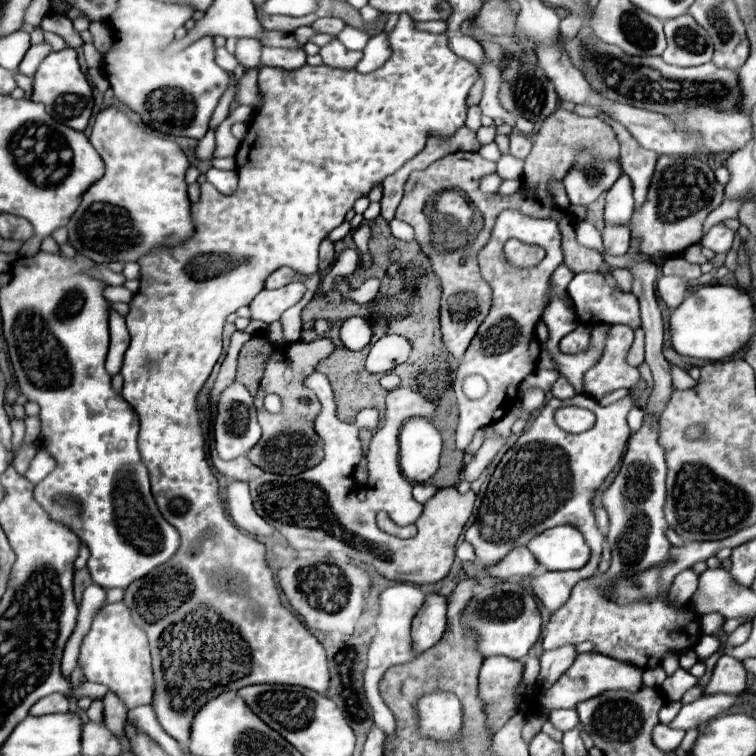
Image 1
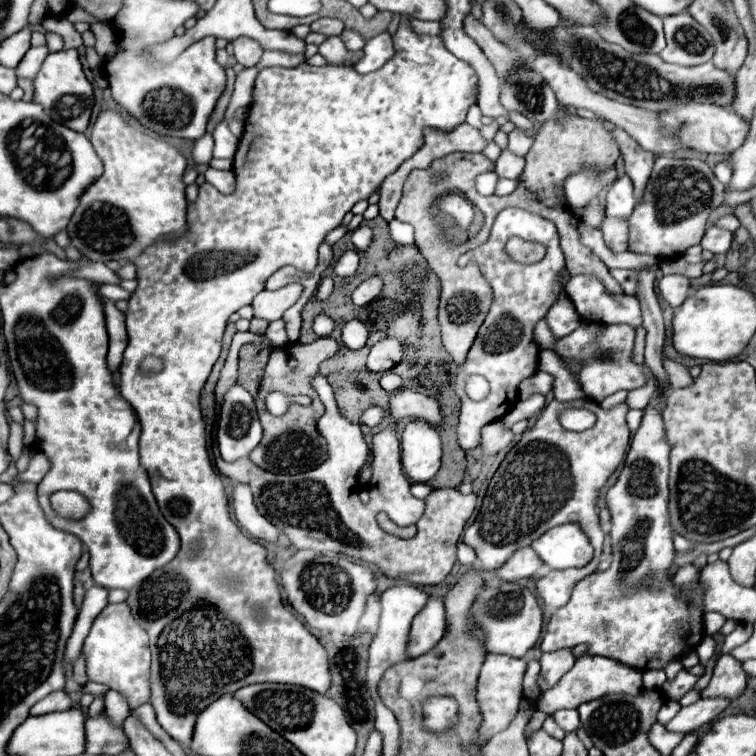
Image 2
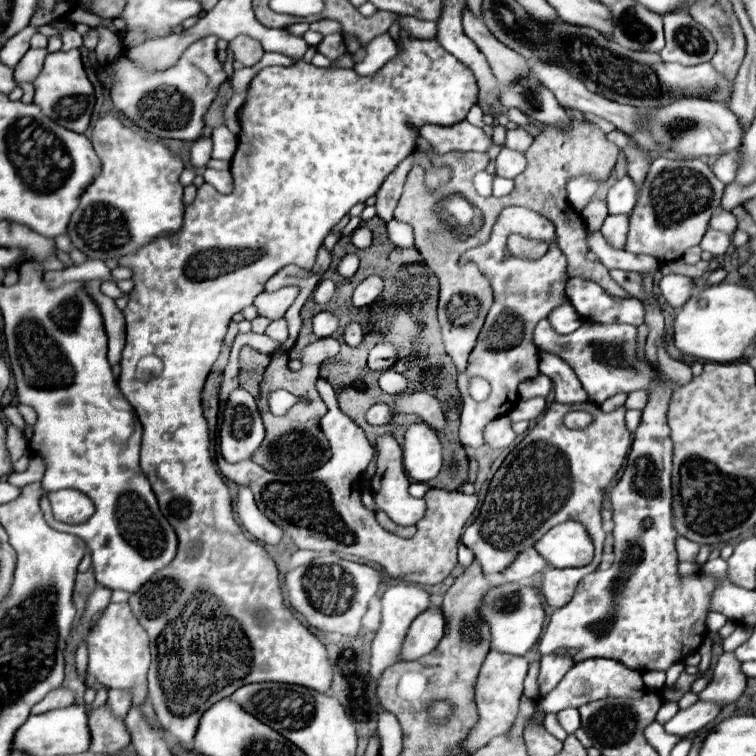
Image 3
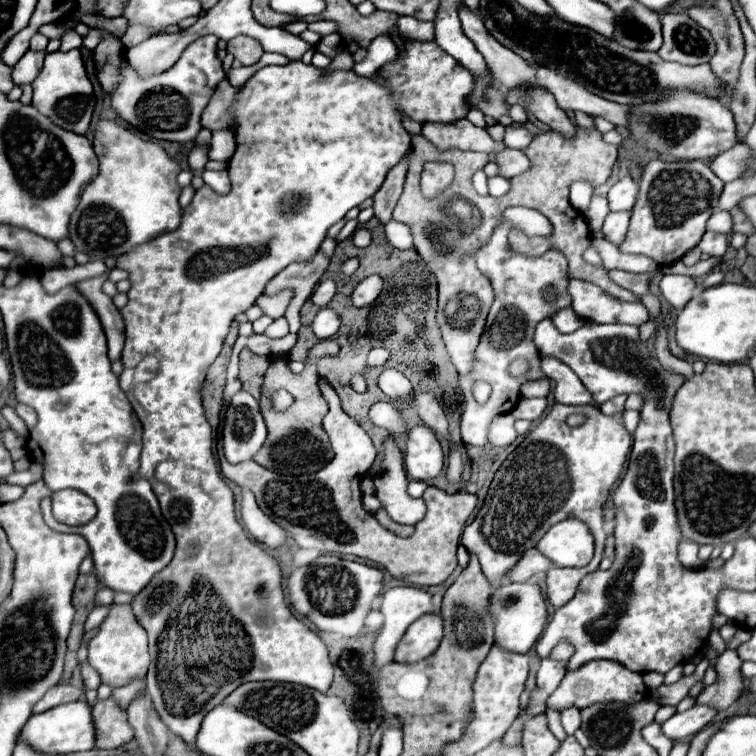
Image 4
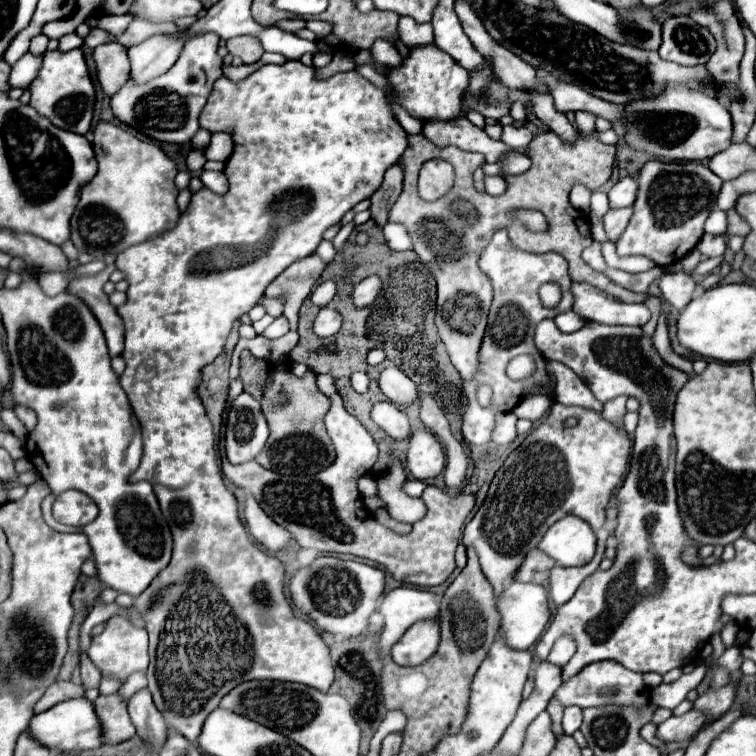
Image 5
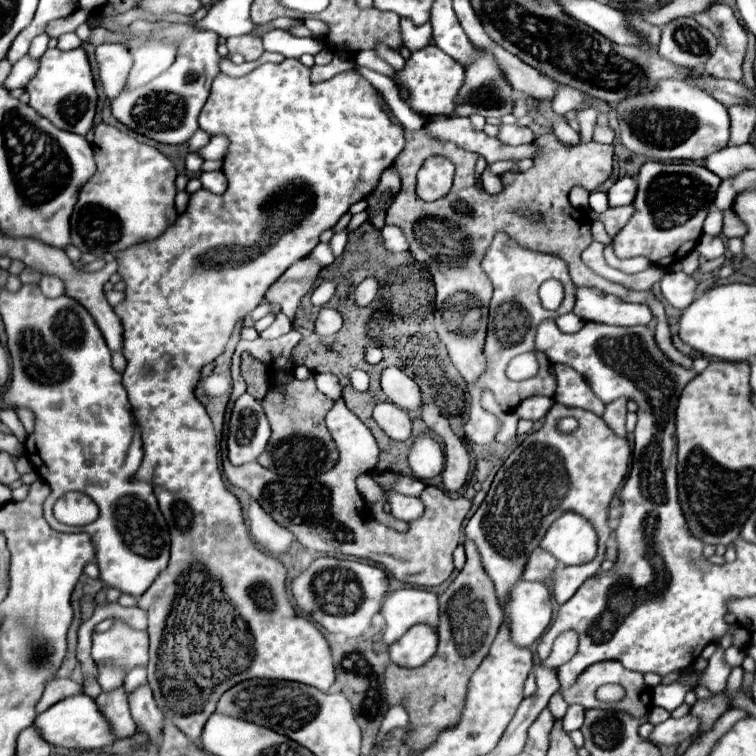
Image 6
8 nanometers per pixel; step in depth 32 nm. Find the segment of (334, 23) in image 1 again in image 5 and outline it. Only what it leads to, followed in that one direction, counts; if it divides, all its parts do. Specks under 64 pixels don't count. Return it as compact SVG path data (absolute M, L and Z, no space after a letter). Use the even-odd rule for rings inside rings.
M310 20L310 22L306 22L306 26L308 26L318 38L324 38L324 36L328 36L328 34L332 32L332 24L322 22L322 20Z

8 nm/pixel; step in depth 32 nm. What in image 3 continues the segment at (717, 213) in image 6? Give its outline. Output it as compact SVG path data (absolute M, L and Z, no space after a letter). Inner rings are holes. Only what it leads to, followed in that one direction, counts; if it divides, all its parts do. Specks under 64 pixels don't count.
M720 212L720 214L712 216L710 226L716 228L716 230L724 230L724 232L734 234L734 230L738 228L738 222L736 222L736 218L734 218L732 212Z

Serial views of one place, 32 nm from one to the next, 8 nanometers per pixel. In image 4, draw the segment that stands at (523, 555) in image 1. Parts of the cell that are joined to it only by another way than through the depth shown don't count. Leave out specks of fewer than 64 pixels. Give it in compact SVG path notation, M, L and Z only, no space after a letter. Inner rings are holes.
M530 548L514 564L514 568L506 574L506 578L510 582L530 582L534 576L540 576L550 568L552 568L552 562L546 556L540 556L540 552L536 548Z

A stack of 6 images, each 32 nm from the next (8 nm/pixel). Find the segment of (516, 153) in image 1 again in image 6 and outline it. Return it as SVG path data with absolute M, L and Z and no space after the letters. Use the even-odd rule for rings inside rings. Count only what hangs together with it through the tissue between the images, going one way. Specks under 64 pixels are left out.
M500 126L500 134L498 140L502 144L508 146L520 146L520 144L530 144L534 140L534 134L530 128L522 128L522 126Z

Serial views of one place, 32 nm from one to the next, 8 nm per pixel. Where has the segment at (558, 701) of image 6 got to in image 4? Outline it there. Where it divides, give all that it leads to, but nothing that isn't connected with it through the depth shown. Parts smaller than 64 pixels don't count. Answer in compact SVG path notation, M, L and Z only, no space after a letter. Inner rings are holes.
M547 709L546 715L549 730L558 740L563 741L567 734L561 725L560 712L560 710Z

